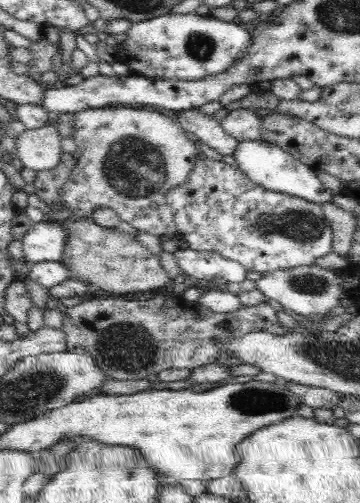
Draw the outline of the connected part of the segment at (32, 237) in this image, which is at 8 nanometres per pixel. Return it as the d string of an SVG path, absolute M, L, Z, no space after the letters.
M47 219L36 223L30 228L28 233L22 237L22 251L28 265L40 263L42 261L59 261L64 255L66 243L66 230L61 223L50 223Z

